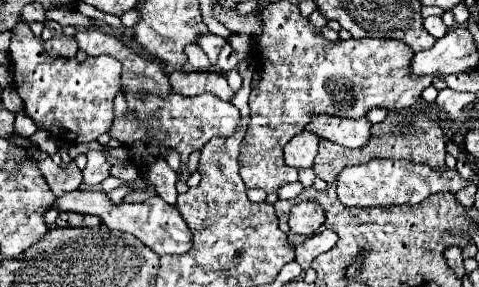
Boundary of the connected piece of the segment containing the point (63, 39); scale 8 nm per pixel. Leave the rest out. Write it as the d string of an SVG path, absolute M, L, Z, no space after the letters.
M54 34L48 42L46 42L46 52L54 58L74 58L78 52L78 44L74 36L66 36L66 34Z

